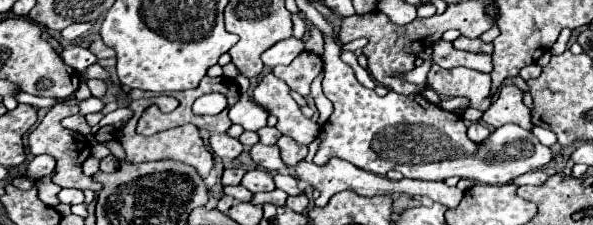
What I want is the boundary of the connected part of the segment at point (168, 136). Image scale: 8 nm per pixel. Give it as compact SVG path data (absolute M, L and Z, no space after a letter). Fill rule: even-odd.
M155 96L155 98L147 98L147 100L133 100L129 108L133 108L133 118L127 122L127 126L123 126L121 130L117 130L115 138L123 144L125 152L127 152L127 160L129 162L151 162L151 160L165 160L165 158L171 158L171 160L181 160L185 164L191 164L197 168L197 172L205 178L209 174L209 170L213 168L213 156L211 152L205 148L201 136L199 136L199 130L195 124L185 124L185 126L177 126L177 128L171 128L171 130L163 130L159 134L153 134L153 136L139 136L135 132L137 128L137 122L143 114L143 110L147 110L149 106L156 104L163 113L169 113L177 106L177 100L171 98L171 96Z

